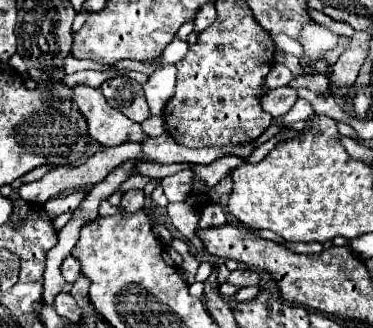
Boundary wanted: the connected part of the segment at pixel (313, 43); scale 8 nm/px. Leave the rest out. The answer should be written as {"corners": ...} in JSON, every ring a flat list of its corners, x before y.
{"corners":[[308,23,302,31,302,45,304,45,304,59,300,59,302,65,310,65,316,59,322,59,320,53,328,51,336,45,338,35,330,33,324,25,318,23]]}

